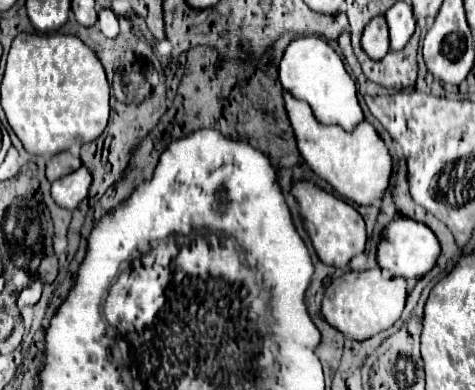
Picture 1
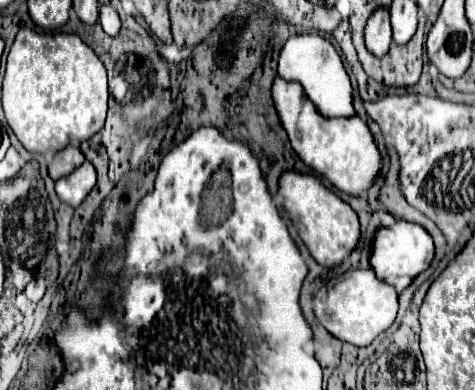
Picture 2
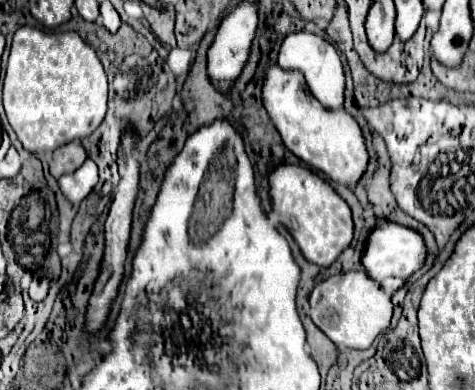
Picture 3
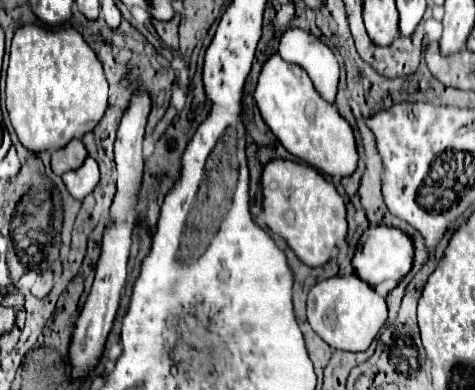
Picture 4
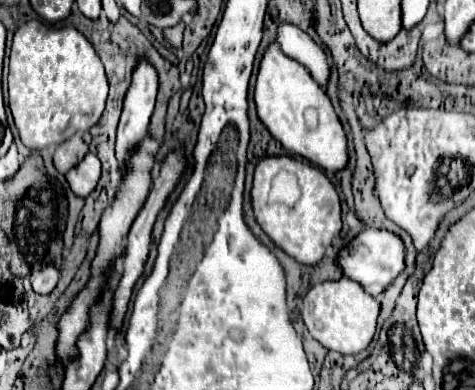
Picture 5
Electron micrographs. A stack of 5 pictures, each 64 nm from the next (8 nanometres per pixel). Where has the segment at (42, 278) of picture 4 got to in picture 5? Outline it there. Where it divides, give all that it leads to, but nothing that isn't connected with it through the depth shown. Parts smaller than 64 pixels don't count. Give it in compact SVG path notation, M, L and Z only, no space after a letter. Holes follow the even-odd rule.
M44 266L32 280L32 288L36 294L47 295L54 290L58 282L58 270L54 266Z

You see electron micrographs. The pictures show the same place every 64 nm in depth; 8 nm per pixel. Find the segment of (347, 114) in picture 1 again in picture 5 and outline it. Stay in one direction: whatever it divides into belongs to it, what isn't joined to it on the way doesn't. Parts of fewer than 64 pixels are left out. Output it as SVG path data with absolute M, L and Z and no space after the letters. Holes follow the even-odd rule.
M282 24L278 28L278 44L288 58L306 66L310 76L320 86L324 86L324 88L328 86L332 62L330 62L326 50L320 44L316 44L304 30L300 30L292 24Z

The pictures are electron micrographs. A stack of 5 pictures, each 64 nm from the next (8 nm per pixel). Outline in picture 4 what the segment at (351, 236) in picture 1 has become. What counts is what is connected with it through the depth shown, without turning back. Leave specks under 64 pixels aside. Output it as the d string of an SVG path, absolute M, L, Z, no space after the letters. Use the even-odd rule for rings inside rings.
M272 160L262 172L264 216L272 232L280 234L296 256L308 266L324 266L340 240L348 236L346 204L318 170L290 160Z

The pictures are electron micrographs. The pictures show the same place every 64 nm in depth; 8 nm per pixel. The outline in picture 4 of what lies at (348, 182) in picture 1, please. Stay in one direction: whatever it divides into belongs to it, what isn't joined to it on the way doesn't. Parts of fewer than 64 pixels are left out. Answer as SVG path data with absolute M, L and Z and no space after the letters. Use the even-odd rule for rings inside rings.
M278 54L268 58L260 72L254 98L264 122L290 154L302 158L312 168L334 180L342 180L356 172L358 148L350 122L338 112L336 106L318 96L308 74L300 66L284 62Z

